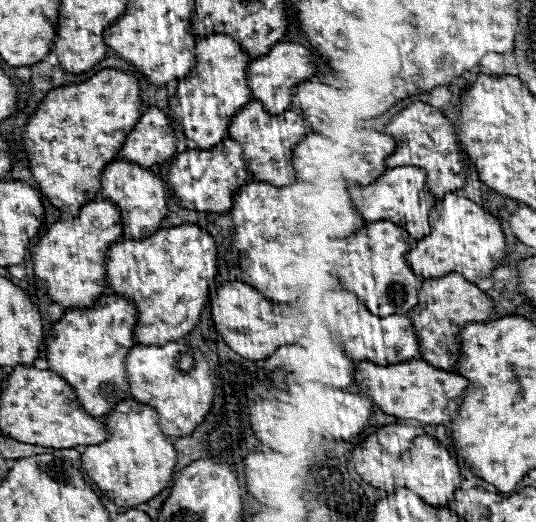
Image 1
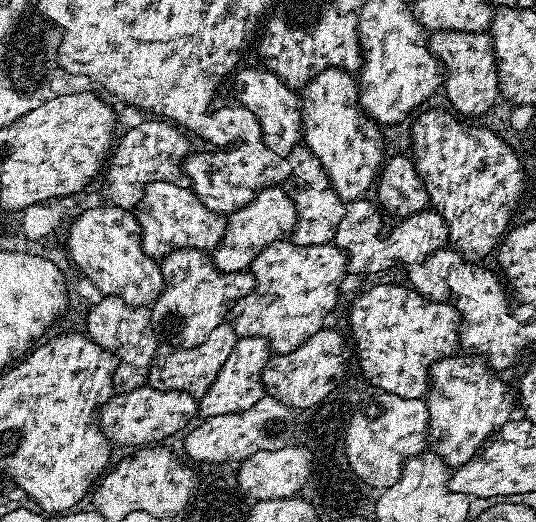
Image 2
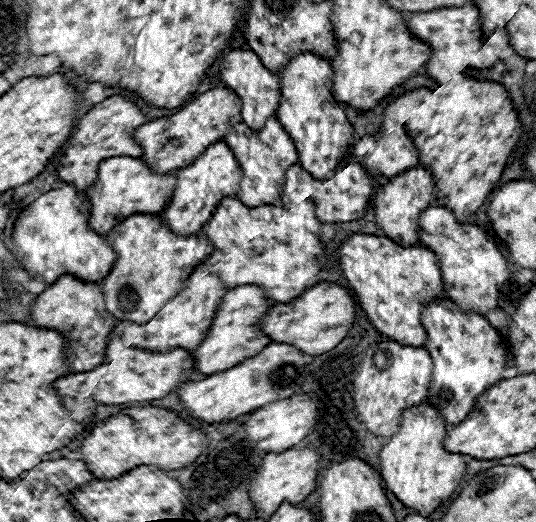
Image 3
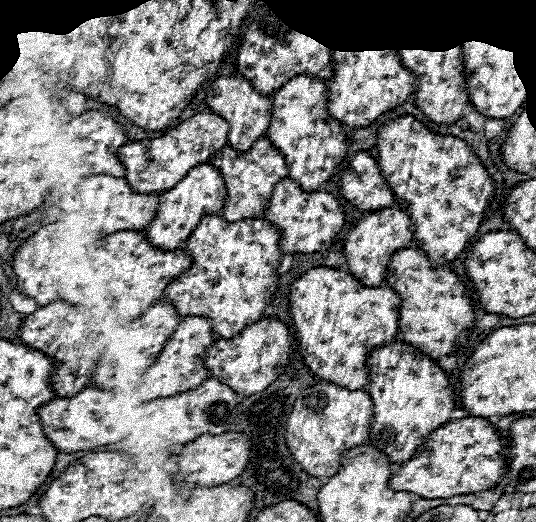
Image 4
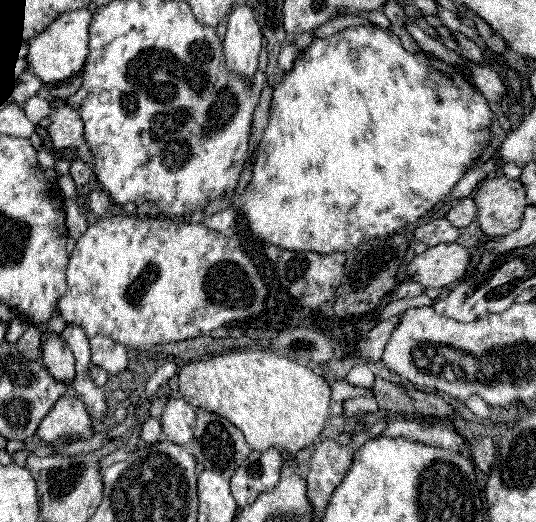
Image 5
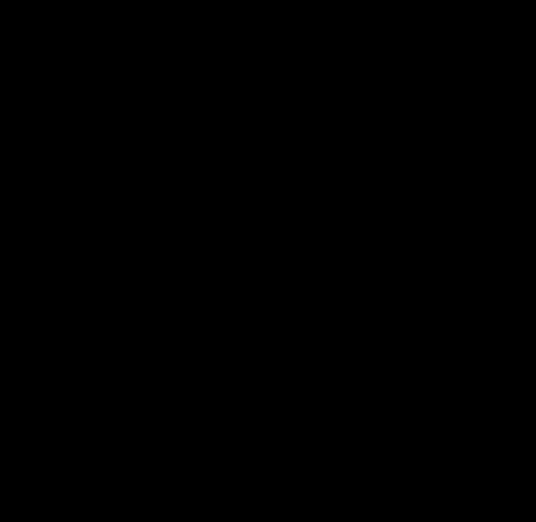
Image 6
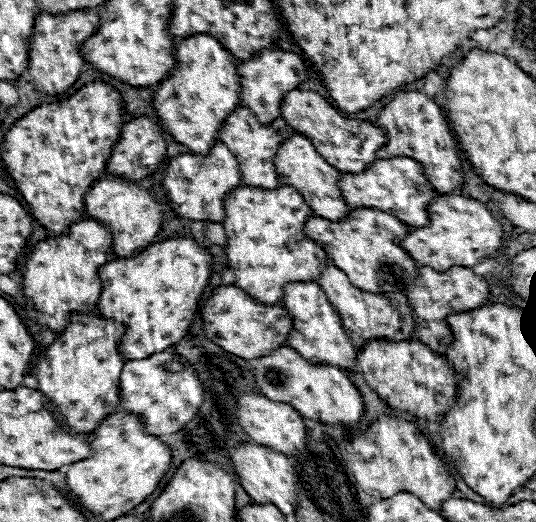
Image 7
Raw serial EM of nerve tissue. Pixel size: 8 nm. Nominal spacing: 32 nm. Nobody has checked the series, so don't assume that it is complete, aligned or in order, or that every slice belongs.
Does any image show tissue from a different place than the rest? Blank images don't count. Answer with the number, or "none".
5

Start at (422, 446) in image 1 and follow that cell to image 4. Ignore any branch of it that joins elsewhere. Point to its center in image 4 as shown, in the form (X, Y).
(103, 484)

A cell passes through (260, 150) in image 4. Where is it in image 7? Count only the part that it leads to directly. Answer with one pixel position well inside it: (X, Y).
(252, 146)

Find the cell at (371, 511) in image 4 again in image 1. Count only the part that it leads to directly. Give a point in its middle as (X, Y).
(134, 466)

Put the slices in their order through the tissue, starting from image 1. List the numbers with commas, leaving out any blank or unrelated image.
1, 3, 4, 2, 7

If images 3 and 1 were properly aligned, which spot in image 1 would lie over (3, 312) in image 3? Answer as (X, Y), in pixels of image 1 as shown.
(518, 306)

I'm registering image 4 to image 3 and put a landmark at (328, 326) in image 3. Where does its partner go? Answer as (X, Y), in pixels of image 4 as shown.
(259, 367)

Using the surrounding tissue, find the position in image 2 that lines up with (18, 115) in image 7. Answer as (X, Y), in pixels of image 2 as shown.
(509, 140)

